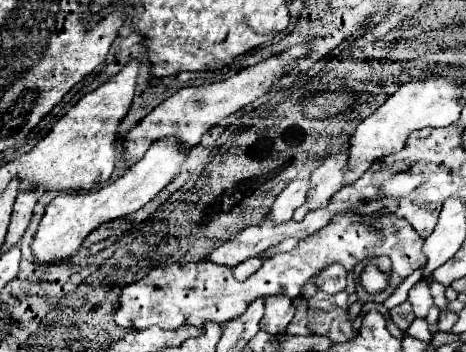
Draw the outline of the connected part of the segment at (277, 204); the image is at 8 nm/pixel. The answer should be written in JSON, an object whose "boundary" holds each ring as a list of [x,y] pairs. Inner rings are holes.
{"boundary":[[[308,178],[290,182],[288,188],[284,188],[284,190],[276,196],[276,200],[274,200],[268,216],[270,216],[274,222],[278,222],[278,224],[288,222],[288,220],[292,218],[294,210],[306,202],[306,190],[308,190]]]}

